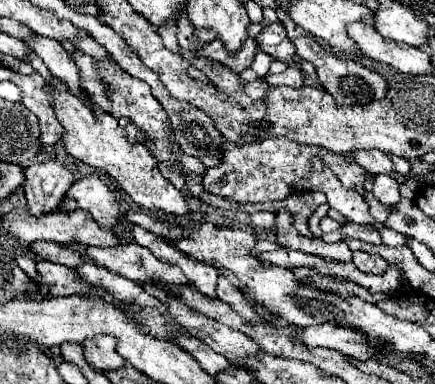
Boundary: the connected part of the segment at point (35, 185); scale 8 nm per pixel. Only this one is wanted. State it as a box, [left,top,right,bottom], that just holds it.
[26,162,74,216]

